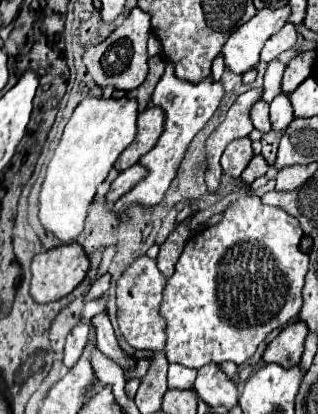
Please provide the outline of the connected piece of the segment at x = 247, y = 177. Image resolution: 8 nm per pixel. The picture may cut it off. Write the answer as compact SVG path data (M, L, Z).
M254 156L252 160L250 160L250 164L246 166L246 170L242 172L242 180L246 182L246 184L252 184L258 176L264 176L268 172L268 162L266 162L266 158L264 156Z

